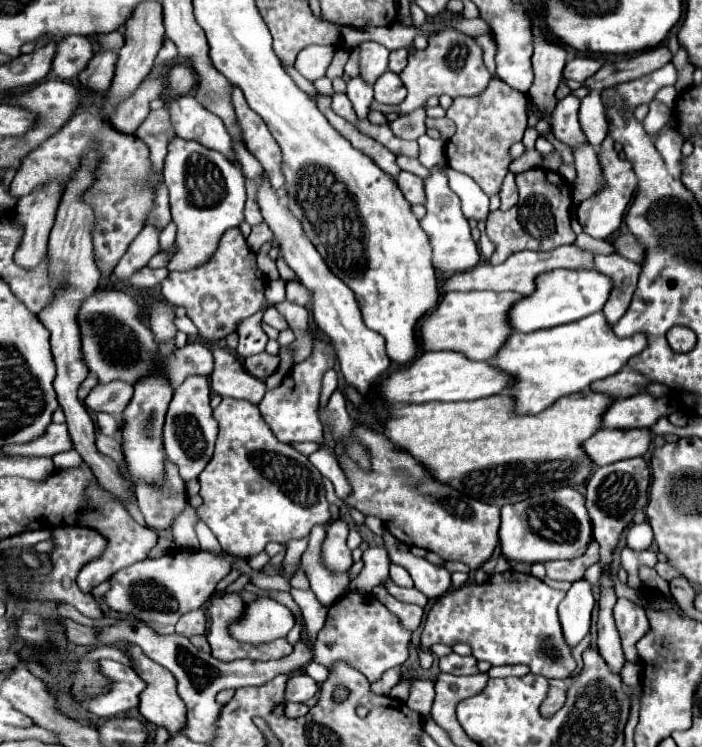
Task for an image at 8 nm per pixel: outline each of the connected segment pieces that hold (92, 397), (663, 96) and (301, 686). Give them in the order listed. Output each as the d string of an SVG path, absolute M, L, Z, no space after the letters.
M114 380L114 382L108 382L108 384L96 384L96 388L92 388L92 392L84 400L84 404L92 412L120 414L128 406L132 392L134 392L132 384L120 382L120 380Z
M664 86L664 88L656 94L656 100L664 102L668 108L674 108L676 96L678 96L678 92L676 92L676 88L674 88L674 86Z
M294 674L286 682L286 694L284 694L284 698L288 702L306 702L316 692L318 692L318 684L310 676L306 676L306 674Z

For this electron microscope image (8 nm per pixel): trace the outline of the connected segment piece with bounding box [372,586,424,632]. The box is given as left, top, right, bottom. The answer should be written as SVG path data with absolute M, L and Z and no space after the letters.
M376 586L376 588L372 590L372 594L400 620L400 624L402 624L408 632L414 632L414 630L420 626L422 614L424 614L420 606L398 602L398 600L386 590L386 586Z

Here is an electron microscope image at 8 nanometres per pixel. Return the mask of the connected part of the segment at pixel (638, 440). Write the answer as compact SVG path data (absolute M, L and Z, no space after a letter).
M600 428L594 436L590 436L582 450L590 458L594 466L608 466L626 458L644 456L652 440L648 428L634 428L634 430L606 430Z

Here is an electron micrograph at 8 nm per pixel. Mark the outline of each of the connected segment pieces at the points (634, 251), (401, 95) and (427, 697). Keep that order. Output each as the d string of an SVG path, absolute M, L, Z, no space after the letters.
M624 234L624 236L618 236L616 240L612 240L612 246L614 246L614 252L626 260L632 260L632 262L642 262L644 258L644 250L638 246L636 238L632 234Z
M390 70L386 74L382 74L376 80L376 84L374 84L374 98L380 104L390 104L390 106L400 104L406 98L404 84L402 84L400 76L394 74L394 72L390 72Z
M414 680L414 686L410 690L410 698L406 704L414 710L420 712L424 718L430 714L434 702L434 682L432 680Z

